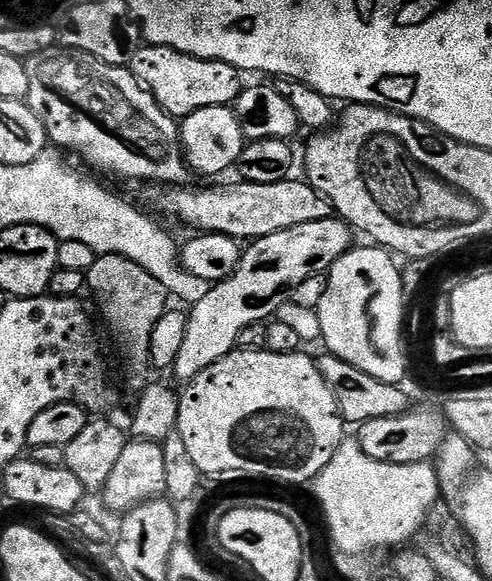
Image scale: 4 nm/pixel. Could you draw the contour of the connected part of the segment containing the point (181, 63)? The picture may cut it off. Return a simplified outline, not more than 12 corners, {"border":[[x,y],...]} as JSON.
{"border":[[145,43],[132,77],[173,118],[232,106],[239,68]]}

